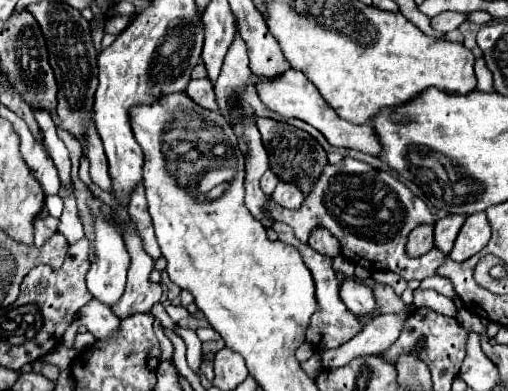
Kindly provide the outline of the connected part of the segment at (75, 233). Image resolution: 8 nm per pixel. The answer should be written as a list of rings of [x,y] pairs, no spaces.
[[[63,188],[59,190],[59,196],[65,204],[61,224],[59,224],[59,232],[67,238],[69,244],[75,244],[79,238],[83,238],[83,224],[77,218],[77,204],[75,204],[75,198],[69,198],[67,190],[63,190]]]

